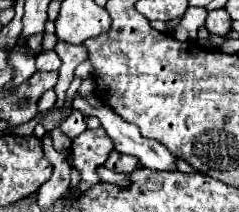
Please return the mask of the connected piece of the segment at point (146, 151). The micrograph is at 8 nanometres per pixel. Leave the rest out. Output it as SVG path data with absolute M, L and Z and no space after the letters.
M75 93L75 99L73 99L73 105L77 111L81 111L83 115L87 117L97 117L101 121L101 127L107 131L107 135L113 139L115 143L115 149L119 153L127 153L127 155L135 155L141 159L141 165L149 167L149 169L157 169L157 171L177 171L177 157L173 157L173 153L169 153L159 141L153 141L153 139L147 139L139 133L137 125L131 125L127 121L123 121L109 105L103 105L93 93L83 97L79 93Z

